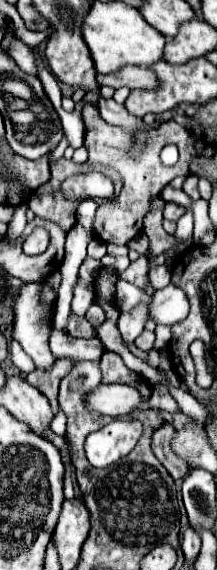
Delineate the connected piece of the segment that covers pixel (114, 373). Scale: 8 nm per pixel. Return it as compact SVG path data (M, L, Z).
M102 356L102 382L104 384L128 384L128 386L134 386L138 390L142 390L142 394L146 398L150 398L150 392L152 392L152 386L144 384L142 382L142 376L132 372L130 368L126 370L124 362L120 356Z

